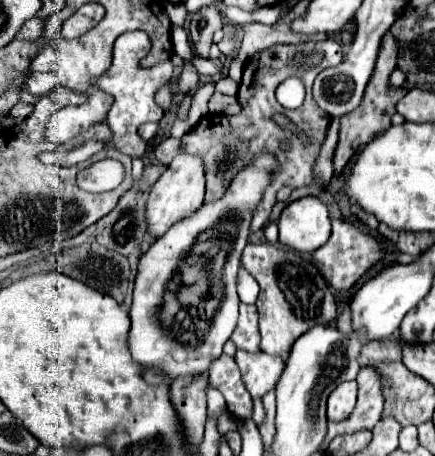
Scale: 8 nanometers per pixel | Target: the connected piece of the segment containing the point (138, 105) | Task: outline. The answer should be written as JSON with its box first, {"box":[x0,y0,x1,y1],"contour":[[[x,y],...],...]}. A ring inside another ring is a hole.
{"box":[104,30,172,156],"contour":[[[134,30],[130,32],[130,36],[118,36],[113,46],[113,60],[110,70],[104,74],[104,90],[110,92],[114,96],[114,104],[108,116],[108,126],[112,130],[112,144],[114,148],[118,148],[122,154],[128,156],[142,156],[146,142],[140,138],[138,128],[144,122],[158,122],[164,112],[162,108],[154,102],[154,94],[156,90],[164,84],[164,76],[172,76],[172,64],[170,62],[162,62],[156,64],[154,68],[142,68],[140,60],[144,56],[148,56],[150,52],[150,36],[146,36],[146,32],[142,30]]]}

